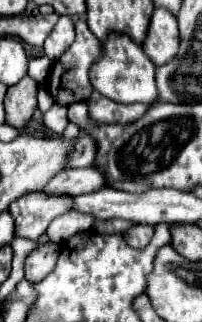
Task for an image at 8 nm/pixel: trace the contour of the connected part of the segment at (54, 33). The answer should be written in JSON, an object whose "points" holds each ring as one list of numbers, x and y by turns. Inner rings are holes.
{"points":[[61,16,59,24,51,30,51,36,45,40,45,56,49,56,51,62,57,62,63,52,73,44,75,40,75,26,69,16]]}

